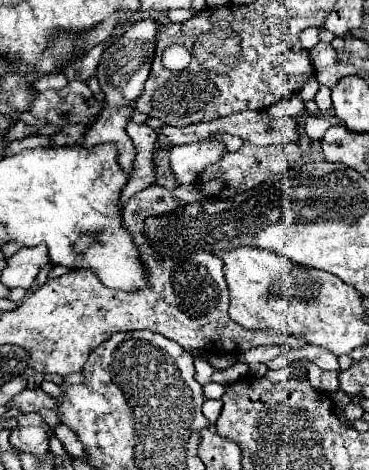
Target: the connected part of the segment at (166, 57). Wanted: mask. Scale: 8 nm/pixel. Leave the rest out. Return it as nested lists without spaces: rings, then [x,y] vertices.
[[[173,44],[163,54],[163,66],[167,70],[183,70],[189,64],[189,50],[181,44]]]

